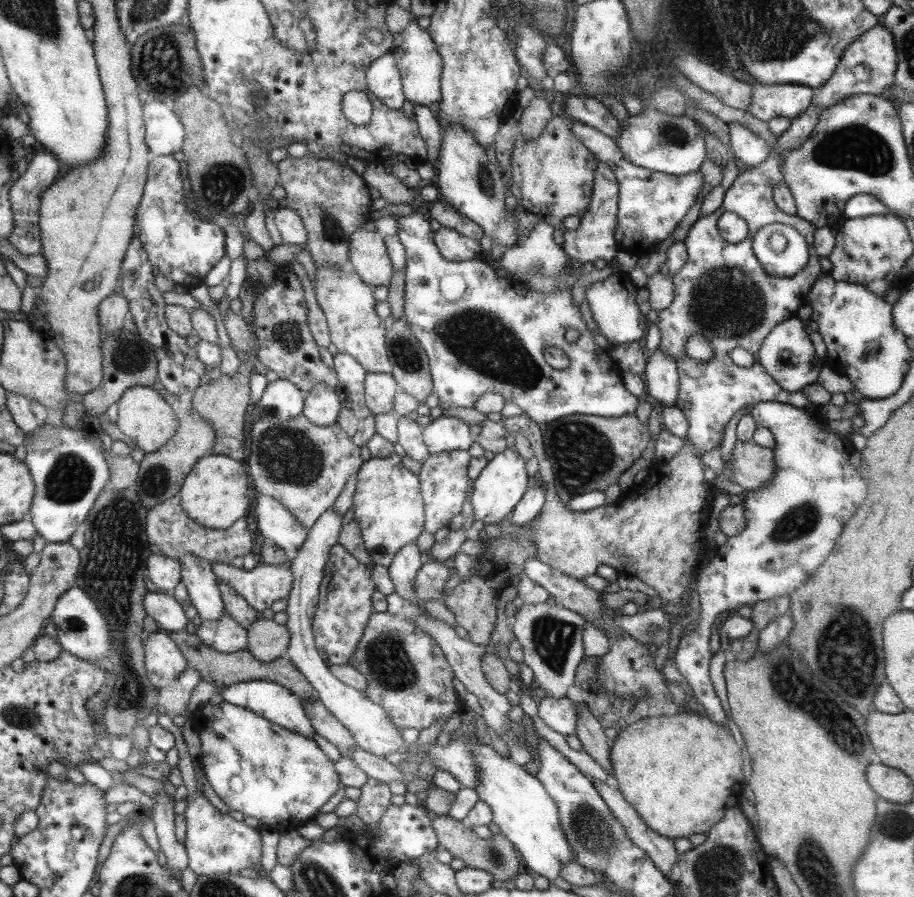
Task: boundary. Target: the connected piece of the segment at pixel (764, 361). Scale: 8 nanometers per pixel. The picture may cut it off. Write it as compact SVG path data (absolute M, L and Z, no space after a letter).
M797 317L783 320L764 339L763 346L757 356L759 364L762 364L779 386L790 393L802 391L809 384L816 383L820 371L826 366L826 361L818 358L814 351L814 344L810 336L804 331L804 321Z

